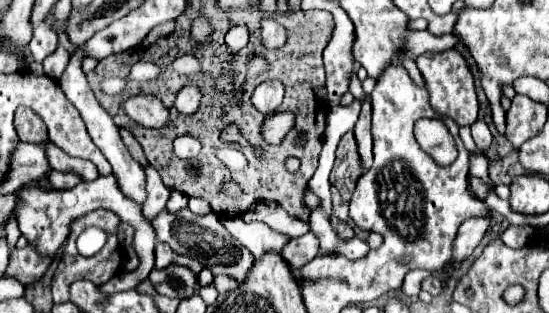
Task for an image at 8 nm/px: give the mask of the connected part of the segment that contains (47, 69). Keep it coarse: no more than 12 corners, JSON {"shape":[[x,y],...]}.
{"shape":[[62,45],[42,61],[44,73],[58,79],[70,53]]}

